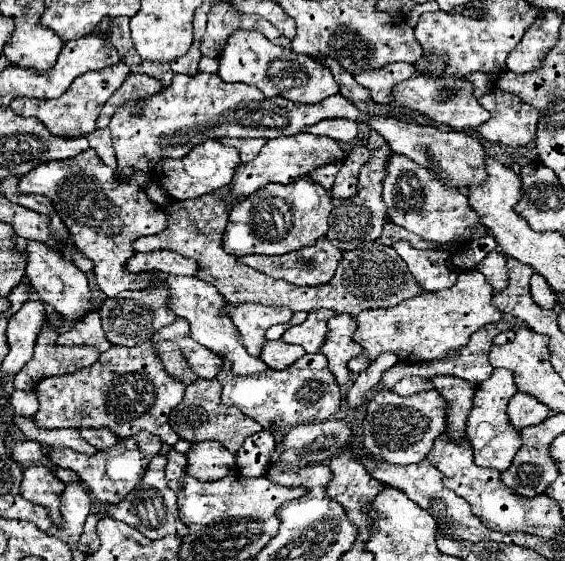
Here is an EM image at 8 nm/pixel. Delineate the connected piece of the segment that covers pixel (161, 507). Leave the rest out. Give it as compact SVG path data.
M157 453L153 457L153 461L149 463L149 467L147 467L145 477L141 479L141 483L121 503L103 505L101 513L107 515L107 517L113 517L117 521L123 521L123 523L131 525L133 529L137 529L147 539L161 539L161 537L165 537L169 533L179 535L179 537L187 535L187 527L179 519L177 495L165 483L165 463L167 463L167 453Z

